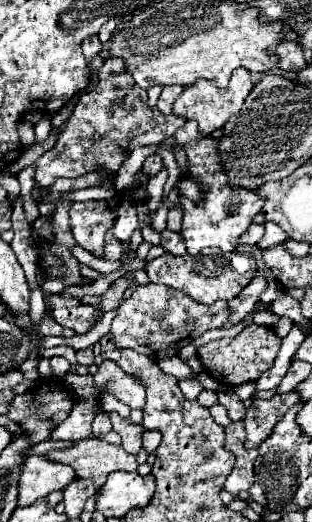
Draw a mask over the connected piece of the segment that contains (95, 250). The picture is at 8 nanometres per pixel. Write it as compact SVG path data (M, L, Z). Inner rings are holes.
M75 202L71 208L71 230L77 244L89 250L93 256L103 252L105 232L113 226L115 216L111 216L105 202Z

